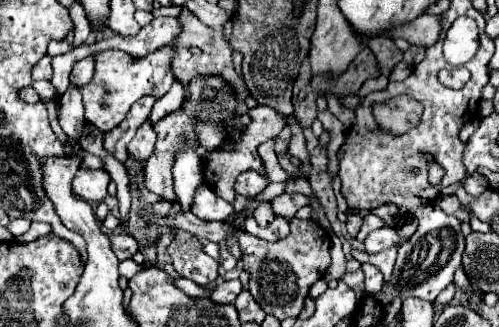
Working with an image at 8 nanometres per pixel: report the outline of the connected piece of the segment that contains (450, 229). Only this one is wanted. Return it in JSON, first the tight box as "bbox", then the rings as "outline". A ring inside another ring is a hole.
{"bbox":[378,202,466,304],"outline":[[[432,202],[432,206],[424,206],[424,210],[418,210],[414,216],[418,218],[418,230],[408,244],[400,246],[392,282],[378,294],[380,304],[392,302],[396,296],[416,296],[434,302],[436,296],[452,282],[456,268],[462,266],[462,254],[466,246],[466,238],[460,230],[462,222],[456,216],[444,214],[436,202]]]}

